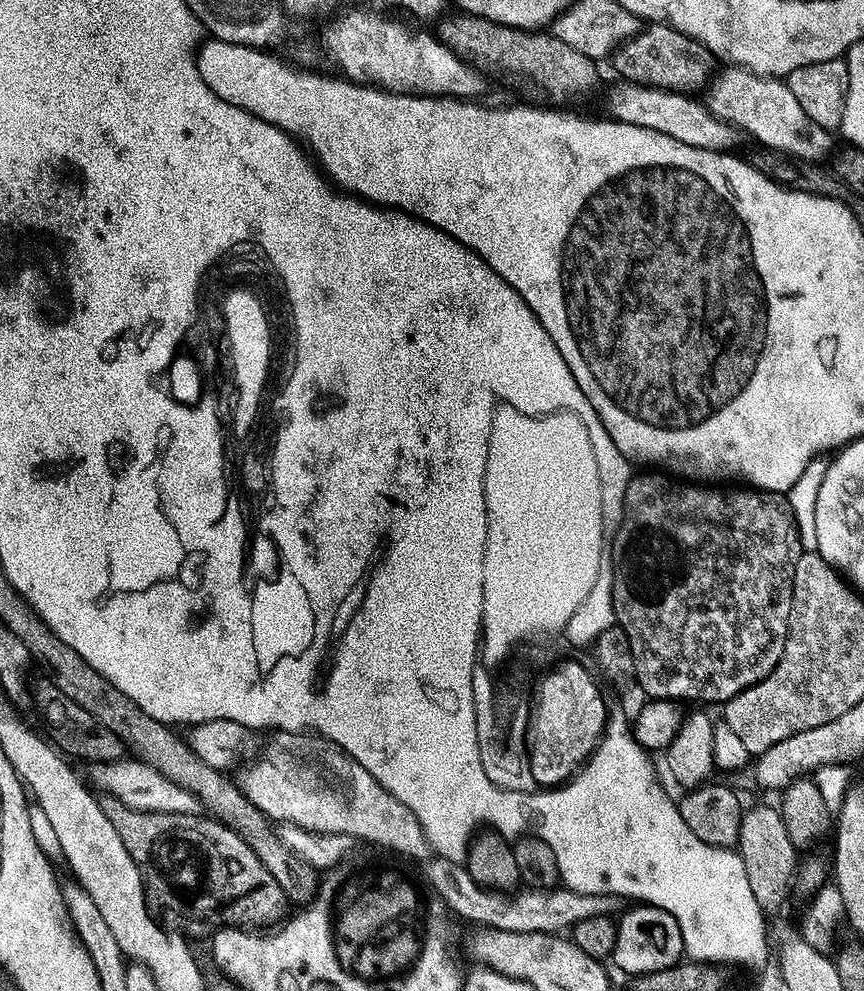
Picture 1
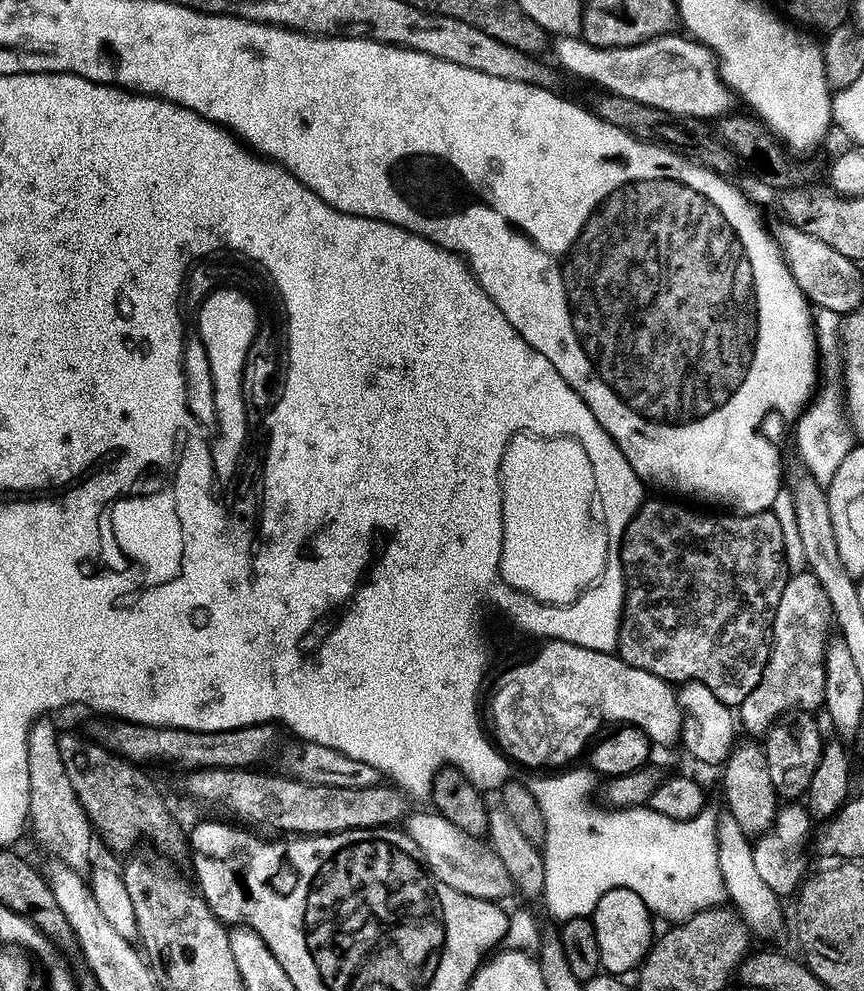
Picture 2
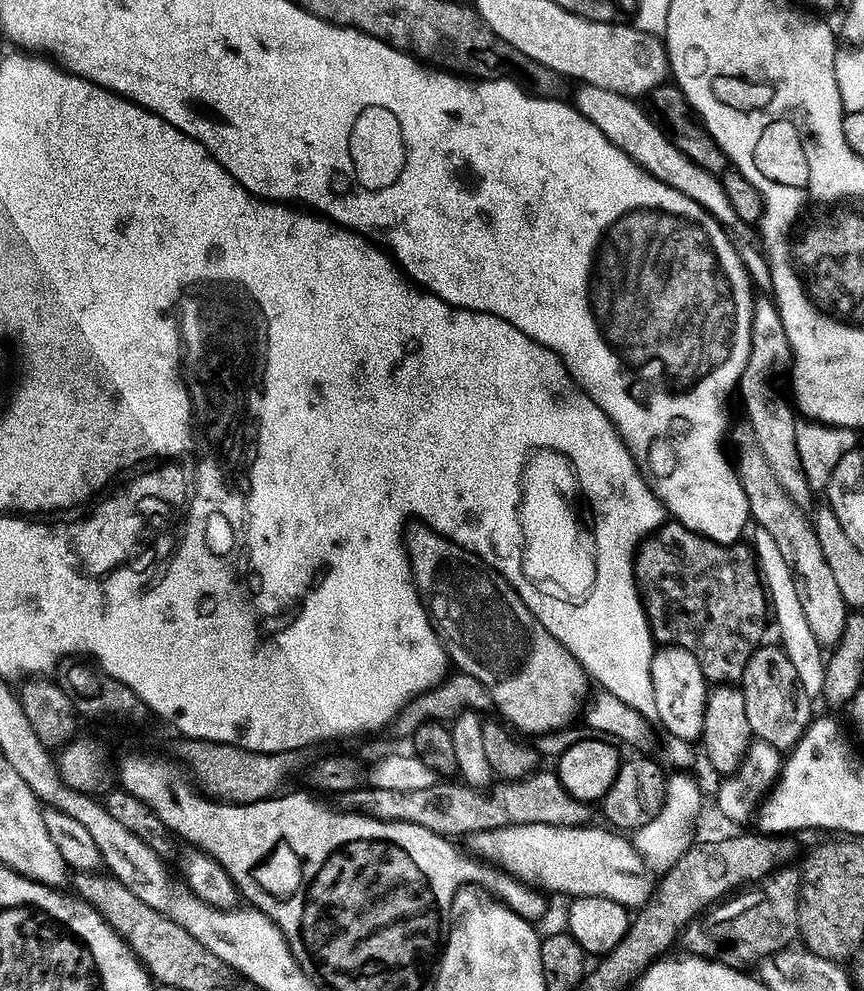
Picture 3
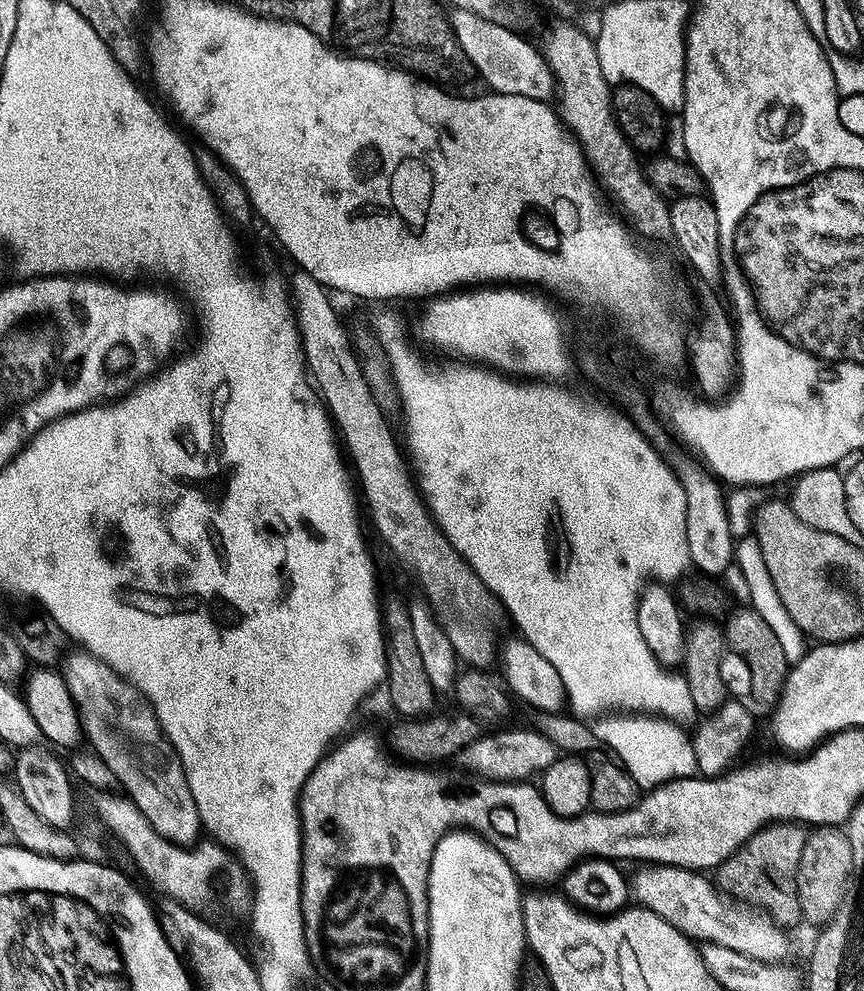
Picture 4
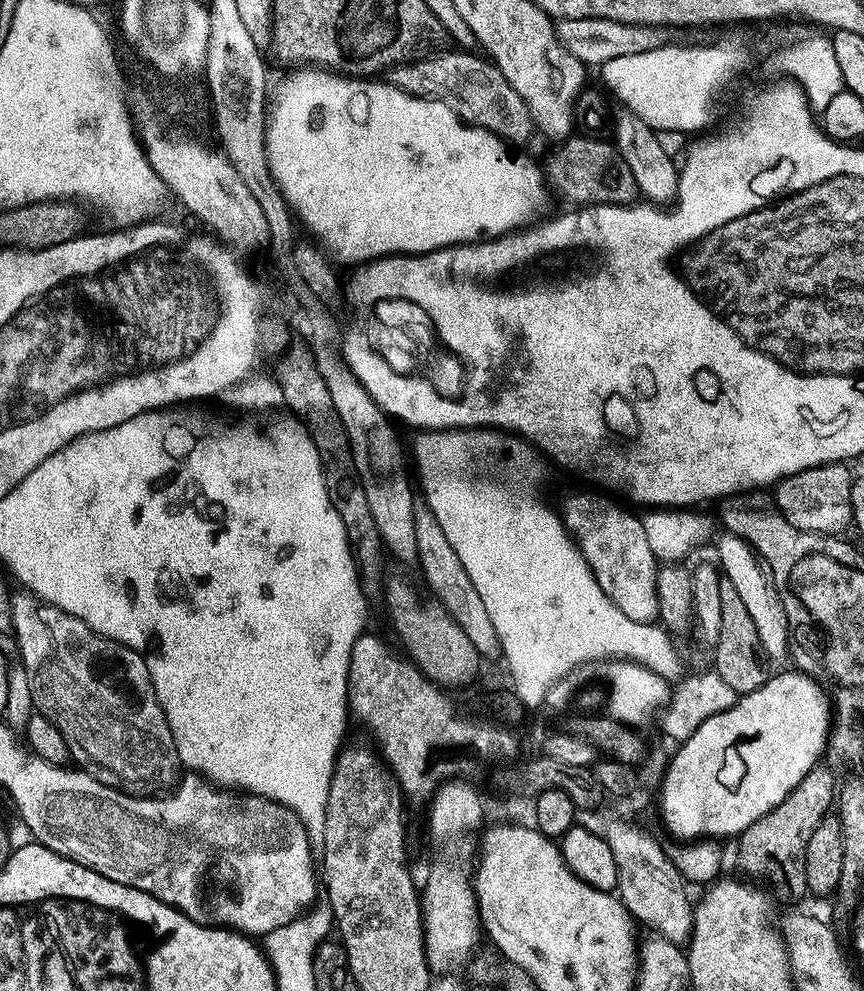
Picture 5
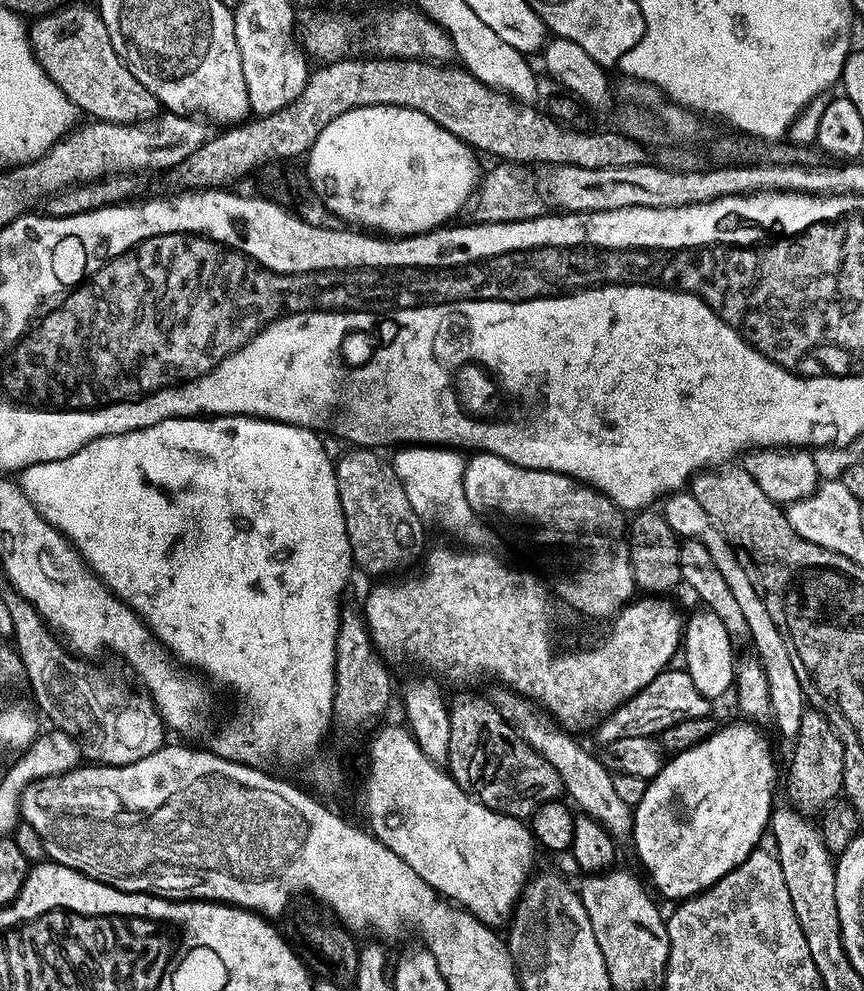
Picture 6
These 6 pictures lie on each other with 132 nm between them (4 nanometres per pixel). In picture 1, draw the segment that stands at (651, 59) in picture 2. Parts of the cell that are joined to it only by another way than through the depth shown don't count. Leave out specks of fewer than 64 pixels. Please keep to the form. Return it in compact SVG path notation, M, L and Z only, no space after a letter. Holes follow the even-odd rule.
M735 66L724 71L728 72L720 72L706 92L706 107L719 120L740 129L745 137L753 136L765 149L788 158L824 162L833 155L833 133L814 122L814 118L810 118L810 114L798 106L798 98L790 94L783 79L759 76L757 72L745 72L743 68Z

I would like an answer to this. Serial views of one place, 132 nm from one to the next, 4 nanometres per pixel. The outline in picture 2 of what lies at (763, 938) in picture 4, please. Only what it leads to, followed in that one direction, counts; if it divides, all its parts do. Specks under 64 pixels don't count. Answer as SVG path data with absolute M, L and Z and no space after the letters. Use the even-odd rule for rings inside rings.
M413 811L407 817L406 831L410 838L414 838L414 842L418 842L422 858L437 878L446 882L446 886L454 886L454 890L474 898L500 902L503 901L503 896L513 895L512 875L506 870L506 866L502 866L502 858L498 858L498 854L487 843L479 842L458 830L454 822L450 822L439 812L427 811Z

